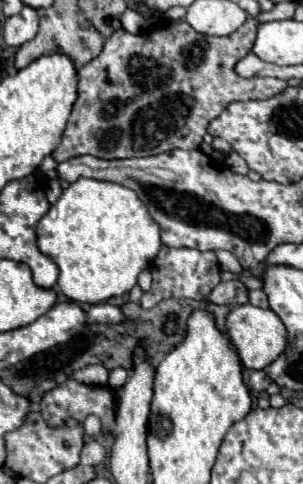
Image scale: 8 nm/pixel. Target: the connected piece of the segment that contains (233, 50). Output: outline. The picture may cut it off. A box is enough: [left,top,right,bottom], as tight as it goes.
[51,17,287,163]

